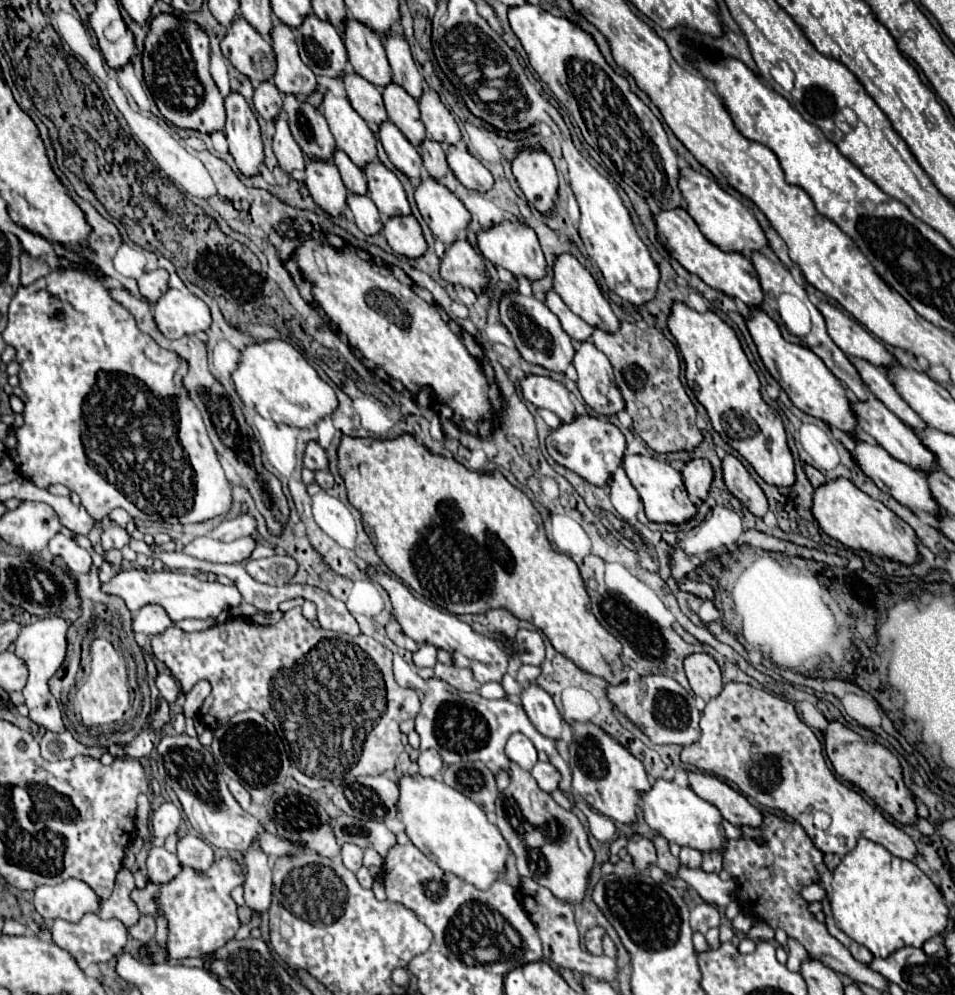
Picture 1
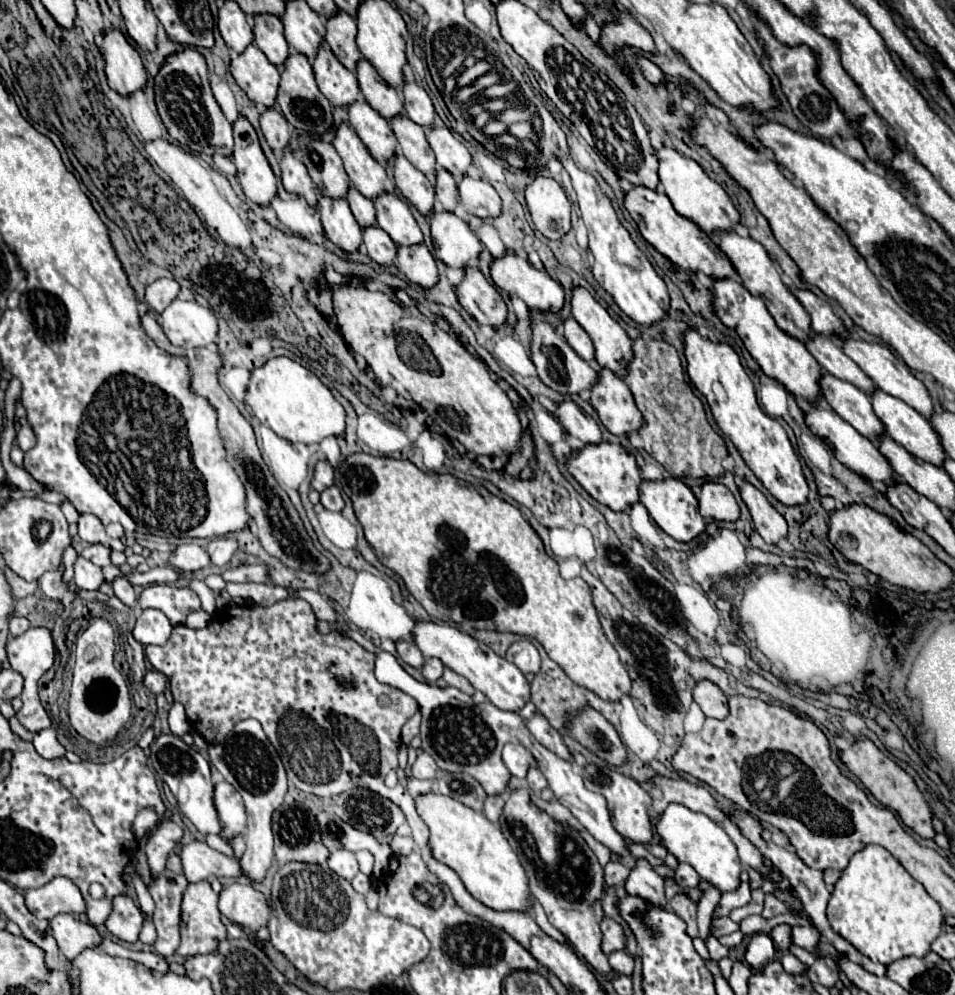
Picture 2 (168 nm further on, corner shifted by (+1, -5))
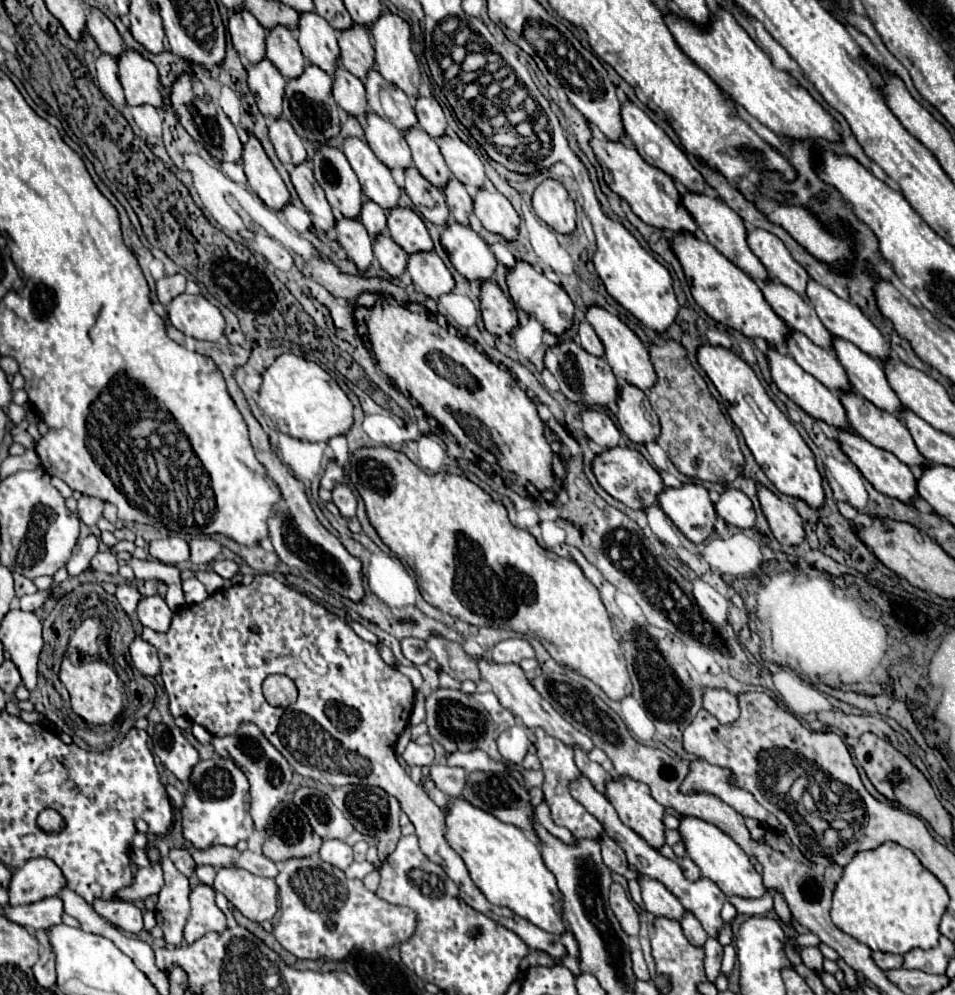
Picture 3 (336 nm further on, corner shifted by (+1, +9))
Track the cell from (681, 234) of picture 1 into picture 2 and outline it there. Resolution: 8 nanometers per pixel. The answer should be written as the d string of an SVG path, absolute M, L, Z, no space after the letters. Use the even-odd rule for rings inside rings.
M632 186L630 190L624 190L624 206L638 224L638 230L646 238L646 242L650 242L660 254L670 258L676 266L688 272L702 270L710 278L726 278L726 276L736 278L736 270L732 268L726 254L722 254L722 250L716 246L716 242L704 230L700 230L692 220L680 216L664 192L650 190L646 186Z

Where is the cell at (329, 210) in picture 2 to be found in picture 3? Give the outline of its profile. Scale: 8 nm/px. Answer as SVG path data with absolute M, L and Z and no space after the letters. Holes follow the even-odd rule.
M338 216L336 218L336 238L346 254L354 260L360 272L366 272L372 266L372 238L366 232L364 224L358 218Z

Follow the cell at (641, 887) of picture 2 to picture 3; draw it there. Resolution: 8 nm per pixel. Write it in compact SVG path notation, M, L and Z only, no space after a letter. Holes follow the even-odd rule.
M640 874L638 884L640 884L642 900L644 900L648 912L652 912L654 916L670 916L674 920L682 918L684 906L680 904L680 900L662 882Z

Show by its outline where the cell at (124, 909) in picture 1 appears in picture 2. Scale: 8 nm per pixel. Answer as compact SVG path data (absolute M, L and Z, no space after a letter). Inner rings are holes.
M118 896L114 910L106 920L106 928L110 934L114 934L124 942L136 942L142 922L144 922L142 912L134 904L134 900L128 896Z

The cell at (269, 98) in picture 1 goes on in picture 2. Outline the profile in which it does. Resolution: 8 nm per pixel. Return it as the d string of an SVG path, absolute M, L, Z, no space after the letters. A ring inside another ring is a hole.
M266 108L260 116L260 128L266 136L266 142L272 150L286 150L290 146L290 130L288 130L288 122L286 118L274 110L274 108Z

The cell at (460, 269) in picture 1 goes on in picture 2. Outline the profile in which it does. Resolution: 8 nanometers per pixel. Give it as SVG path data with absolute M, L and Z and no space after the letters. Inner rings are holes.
M466 268L460 288L456 288L458 300L464 310L478 322L492 328L500 328L506 322L506 304L498 290L488 284L480 270Z

